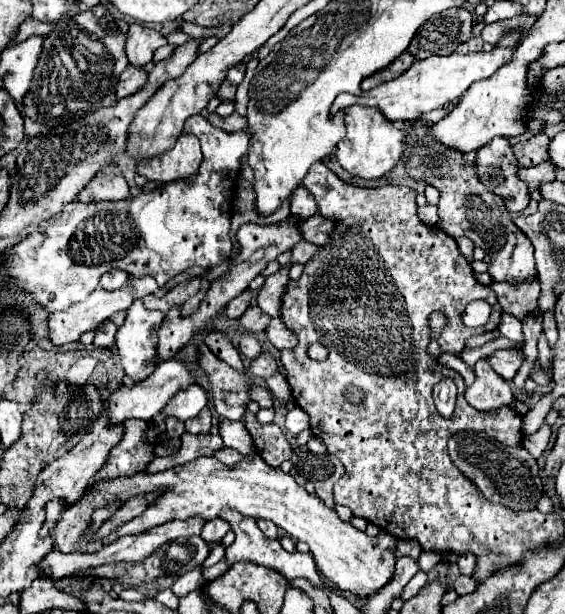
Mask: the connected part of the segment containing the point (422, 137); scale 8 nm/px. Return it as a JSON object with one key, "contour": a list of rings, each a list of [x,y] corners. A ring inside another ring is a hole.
{"contour":[[[416,126],[414,130],[406,132],[406,150],[408,154],[408,176],[414,180],[424,180],[440,190],[438,214],[442,220],[442,228],[446,234],[458,238],[468,236],[476,246],[484,248],[486,256],[490,258],[488,274],[494,282],[506,284],[524,284],[538,278],[534,266],[534,248],[530,238],[510,222],[510,212],[506,210],[500,196],[494,196],[480,180],[476,178],[474,168],[464,168],[464,154],[444,148],[434,140],[428,140],[428,128]]]}

